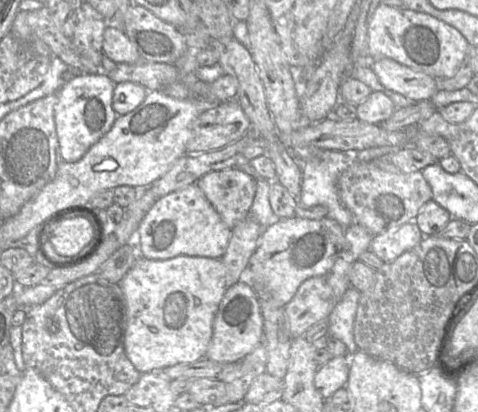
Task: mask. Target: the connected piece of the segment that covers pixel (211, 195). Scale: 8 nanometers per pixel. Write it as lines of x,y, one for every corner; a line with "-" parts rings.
238,168
214,171
202,176
197,185
231,230
250,215
257,183
247,173

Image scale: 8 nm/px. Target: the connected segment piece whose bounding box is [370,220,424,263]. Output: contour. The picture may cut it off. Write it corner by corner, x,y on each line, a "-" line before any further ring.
415,220
409,221
394,230
375,235
370,250
384,263
389,263
419,244
423,237

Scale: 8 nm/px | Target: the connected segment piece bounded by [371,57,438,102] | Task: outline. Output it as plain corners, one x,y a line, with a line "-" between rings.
390,58
371,59
371,68
386,89
415,102
430,100
438,90
437,79

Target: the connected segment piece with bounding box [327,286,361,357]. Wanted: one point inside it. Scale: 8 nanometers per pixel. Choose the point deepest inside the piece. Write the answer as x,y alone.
341,320

